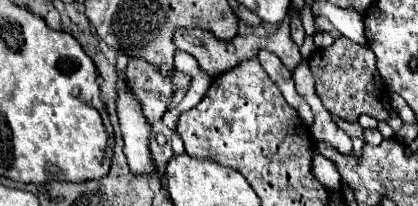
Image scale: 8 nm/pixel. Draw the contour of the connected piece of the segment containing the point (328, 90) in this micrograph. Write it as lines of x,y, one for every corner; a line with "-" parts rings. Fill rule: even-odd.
340,37
334,41
334,45
326,49
316,49
310,59
310,71
316,81
316,95
320,97
322,105
336,117
342,117
346,121
358,121
360,115
370,115
378,121
384,121
398,131
402,127
402,119
392,109
392,99
388,89
384,87
384,81
380,79
380,73
376,71
374,55
370,47
362,47
346,37

